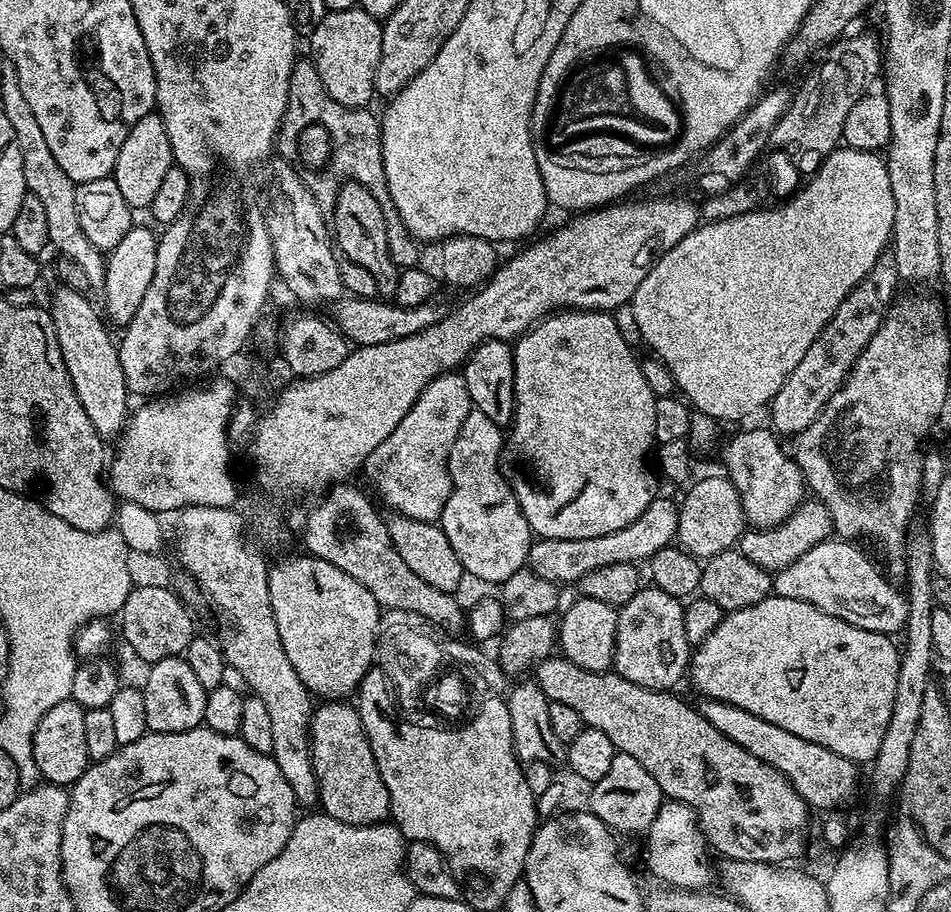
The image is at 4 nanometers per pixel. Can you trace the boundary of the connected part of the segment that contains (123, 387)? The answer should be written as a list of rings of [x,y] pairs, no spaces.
[[[67,286],[57,289],[50,311],[54,322],[54,334],[58,334],[58,350],[62,350],[62,362],[66,362],[70,382],[74,382],[74,394],[78,394],[78,402],[82,402],[82,410],[86,410],[86,418],[94,422],[94,430],[99,436],[119,437],[130,415],[130,393],[126,378],[122,374],[117,341],[114,336],[112,340],[111,334],[108,333],[101,309],[96,309],[87,300],[89,297],[85,293]]]

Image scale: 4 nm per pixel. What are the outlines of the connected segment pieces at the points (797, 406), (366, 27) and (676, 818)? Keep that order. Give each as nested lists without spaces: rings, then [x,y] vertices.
[[[882,255],[878,262],[874,262],[866,278],[862,278],[862,282],[858,282],[858,286],[850,290],[842,306],[834,310],[834,318],[830,318],[830,322],[826,322],[818,338],[810,342],[810,350],[802,354],[802,362],[798,362],[798,366],[790,370],[778,394],[772,399],[770,424],[781,437],[799,436],[800,432],[806,430],[806,426],[810,426],[810,422],[814,422],[814,418],[818,418],[818,414],[824,409],[826,402],[830,402],[832,395],[844,385],[848,371],[852,369],[862,350],[866,350],[870,338],[874,338],[878,326],[884,321],[884,315],[888,313],[892,301],[898,294],[896,284],[900,283],[894,256]]]
[[[363,8],[328,12],[310,33],[312,53],[310,59],[322,78],[322,86],[347,108],[368,108],[376,92],[374,74],[378,70],[378,58],[382,54],[382,24]]]
[[[665,799],[660,813],[646,833],[648,839],[648,868],[656,876],[665,876],[669,885],[685,890],[704,890],[709,887],[708,879],[713,879],[714,868],[708,865],[708,852],[700,825],[692,808],[677,800]]]

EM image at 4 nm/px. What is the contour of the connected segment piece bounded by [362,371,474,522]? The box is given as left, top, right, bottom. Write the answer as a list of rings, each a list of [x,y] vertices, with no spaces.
[[[459,371],[441,372],[422,390],[406,418],[390,430],[390,438],[382,441],[374,454],[366,458],[362,476],[372,483],[373,490],[392,507],[395,515],[439,521],[446,498],[452,493],[452,475],[448,473],[450,446],[454,446],[454,438],[458,438],[458,430],[462,430],[466,414],[473,411],[463,375]]]

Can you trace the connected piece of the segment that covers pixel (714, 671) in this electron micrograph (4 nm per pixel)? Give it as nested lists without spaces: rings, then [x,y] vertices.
[[[773,594],[762,602],[754,602],[754,606],[727,613],[720,625],[703,642],[695,645],[690,656],[690,680],[692,676],[692,684],[701,692],[701,697],[738,706],[774,726],[782,726],[782,730],[790,730],[790,734],[798,734],[798,738],[806,742],[818,742],[818,746],[826,746],[826,750],[834,750],[834,754],[847,760],[871,762],[878,754],[883,734],[890,723],[894,692],[897,689],[900,653],[897,645],[895,647],[892,642],[892,636],[883,636],[877,632],[862,630],[858,626],[850,626],[850,622],[842,622],[842,618],[834,618],[834,614],[818,610],[818,606],[810,606],[810,602],[798,602],[798,598],[782,598]]]

